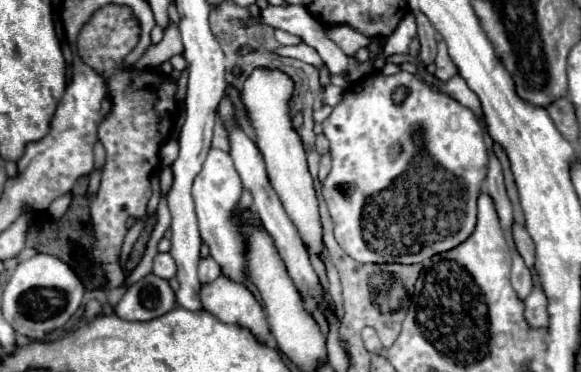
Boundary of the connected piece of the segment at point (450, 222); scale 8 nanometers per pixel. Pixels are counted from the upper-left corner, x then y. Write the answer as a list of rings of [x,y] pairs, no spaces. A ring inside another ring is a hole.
[[[374,72],[350,84],[340,104],[334,106],[332,114],[322,122],[322,128],[324,136],[330,140],[330,156],[332,156],[332,170],[322,184],[322,194],[334,222],[336,242],[356,262],[362,264],[388,264],[388,262],[414,264],[414,260],[424,262],[434,254],[458,246],[460,242],[464,242],[464,238],[472,234],[472,228],[476,224],[476,198],[480,194],[482,180],[486,178],[486,164],[488,164],[488,152],[484,146],[482,128],[472,110],[468,110],[466,106],[462,106],[460,102],[456,102],[446,94],[432,90],[418,76],[410,72],[398,72],[392,76]],[[400,86],[408,88],[408,96],[400,104],[396,104],[392,100],[392,94]],[[414,128],[420,152],[414,146],[412,138]]]

